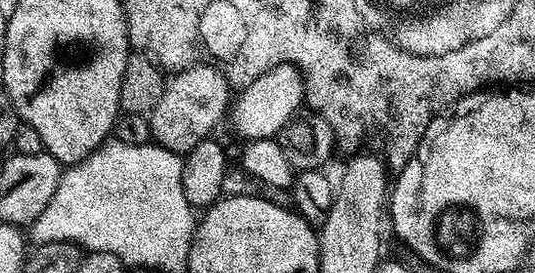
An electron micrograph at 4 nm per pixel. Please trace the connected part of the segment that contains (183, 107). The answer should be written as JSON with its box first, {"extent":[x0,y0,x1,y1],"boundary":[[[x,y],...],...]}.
{"extent":[148,65,232,156],"boundary":[[[212,65],[185,67],[169,76],[160,101],[148,116],[153,142],[185,156],[186,152],[200,145],[200,141],[211,138],[213,131],[210,130],[224,119],[231,103],[232,88],[221,70]]]}

